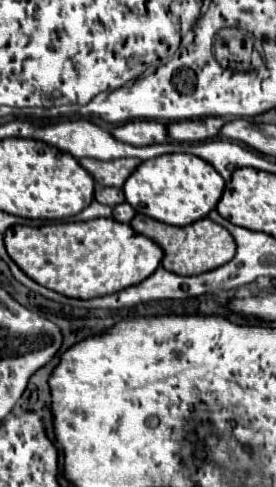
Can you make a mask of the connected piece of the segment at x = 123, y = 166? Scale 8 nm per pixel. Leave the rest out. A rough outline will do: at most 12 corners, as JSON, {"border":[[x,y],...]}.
{"border":[[138,158],[78,160],[96,184],[124,184]]}

